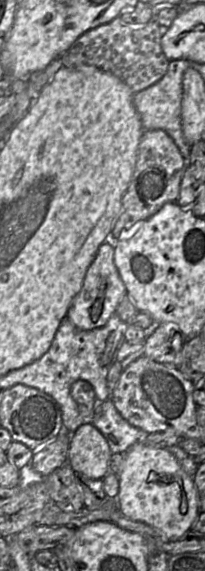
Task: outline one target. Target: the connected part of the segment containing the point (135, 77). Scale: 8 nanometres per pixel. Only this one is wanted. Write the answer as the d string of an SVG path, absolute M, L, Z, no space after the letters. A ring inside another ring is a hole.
M117 17L81 35L60 60L66 68L94 66L116 76L137 93L158 82L167 72L169 60L161 48L162 36L159 24L153 20L141 26L129 26Z

